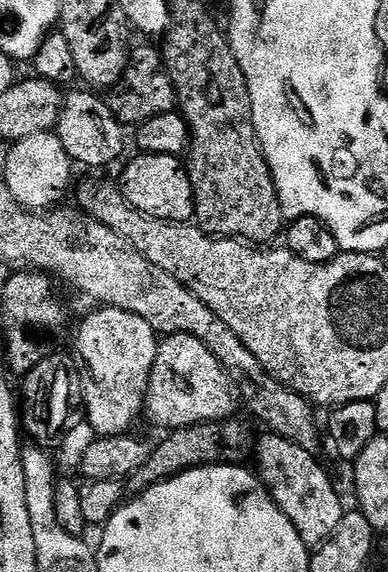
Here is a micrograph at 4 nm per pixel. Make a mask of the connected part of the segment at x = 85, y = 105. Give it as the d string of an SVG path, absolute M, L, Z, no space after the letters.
M84 91L88 93L68 93L64 98L64 110L60 113L60 118L54 130L56 138L62 143L62 147L66 147L66 155L77 166L89 165L92 169L100 169L103 165L112 165L124 153L124 133L125 126L113 113L111 104L107 100L103 101L103 96L97 95L92 91Z

